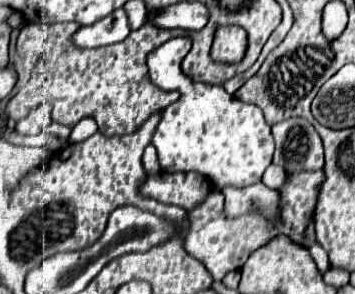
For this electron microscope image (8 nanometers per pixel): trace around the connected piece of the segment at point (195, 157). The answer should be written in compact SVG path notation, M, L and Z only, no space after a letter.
M175 37L165 41L163 45L159 45L157 49L153 49L147 55L147 67L149 67L149 77L151 81L165 89L165 91L173 91L177 89L181 93L179 101L171 103L161 117L161 123L157 125L157 131L151 139L151 143L157 147L157 155L159 155L159 165L163 171L197 171L207 175L213 185L217 189L223 187L247 187L253 183L259 183L265 169L271 165L271 157L273 157L273 135L271 135L271 127L265 123L265 117L261 113L261 109L257 105L249 105L239 101L237 97L229 95L223 85L208 85L207 83L192 82L181 69L181 61L183 57L189 53L191 49L191 39L189 37Z

